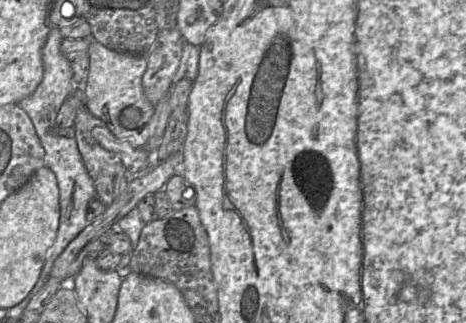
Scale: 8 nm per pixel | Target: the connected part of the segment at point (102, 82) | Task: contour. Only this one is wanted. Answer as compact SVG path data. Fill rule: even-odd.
M97 41L91 42L88 55L88 76L83 88L86 108L103 121L117 138L139 148L145 147L150 139L150 124L155 114L155 106L145 96L142 86L148 56L113 51Z

